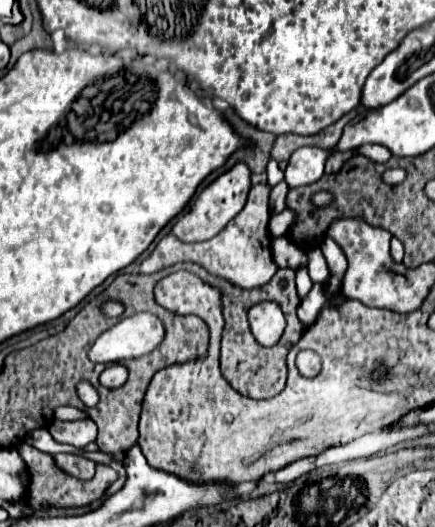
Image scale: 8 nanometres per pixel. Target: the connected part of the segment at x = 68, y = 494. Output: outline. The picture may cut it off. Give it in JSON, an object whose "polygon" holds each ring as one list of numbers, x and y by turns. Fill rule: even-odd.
{"polygon":[[28,443,18,445,18,453,24,459,24,463,28,465,28,473,30,473,28,505,32,507,32,511,40,511,40,509,48,509,48,507,56,507,56,509,86,507,86,505,94,503,94,501,102,499,106,489,118,479,118,473,106,473,106,465,98,465,96,475,92,479,88,479,88,481,76,479,76,477,64,473,48,453,42,453,42,451,34,449]]}

